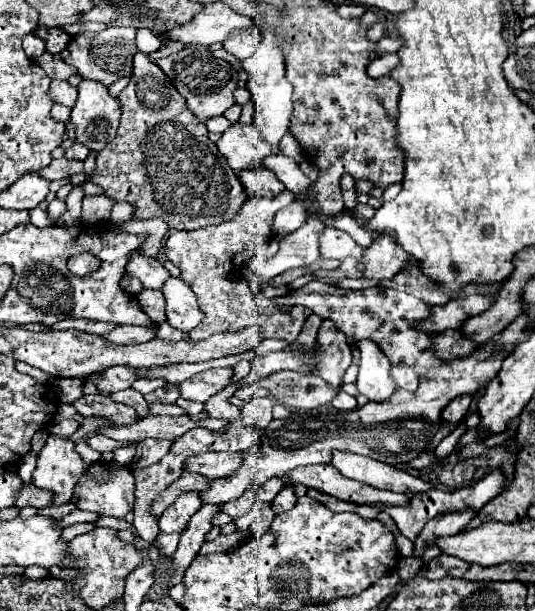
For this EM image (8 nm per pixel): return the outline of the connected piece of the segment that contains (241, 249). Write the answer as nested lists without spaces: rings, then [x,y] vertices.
[[[283,191],[279,197],[249,197],[233,221],[205,227],[197,231],[175,231],[165,241],[167,259],[181,269],[181,279],[193,289],[205,319],[189,333],[191,341],[201,341],[213,333],[243,329],[257,323],[257,303],[247,281],[231,281],[229,275],[239,263],[247,263],[259,245],[271,239],[271,225],[275,211],[287,207],[293,195]]]

